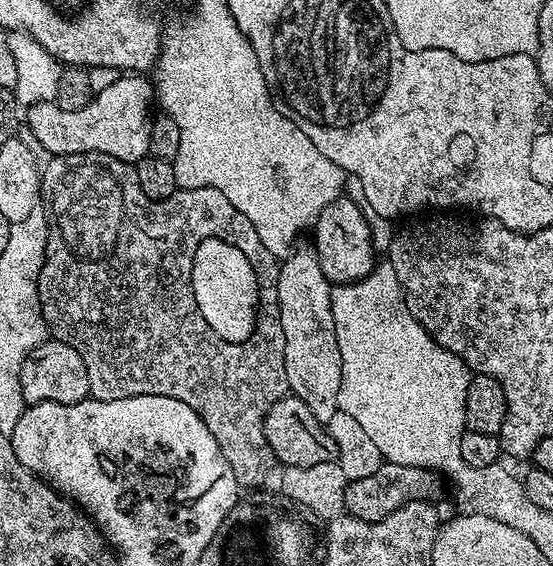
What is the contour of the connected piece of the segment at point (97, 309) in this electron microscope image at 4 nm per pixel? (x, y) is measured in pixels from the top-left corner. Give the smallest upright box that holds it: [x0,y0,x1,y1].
[38,152,290,489]

